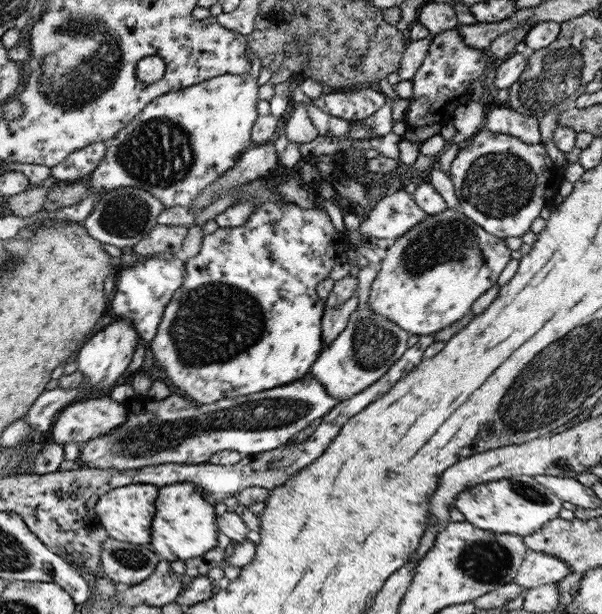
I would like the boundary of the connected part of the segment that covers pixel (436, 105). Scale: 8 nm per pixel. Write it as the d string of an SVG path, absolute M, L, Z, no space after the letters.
M455 28L436 34L430 42L422 65L411 79L413 92L409 98L410 107L403 118L407 129L416 129L435 122L441 125L452 120L452 113L458 106L470 101L468 85L481 77L487 64L487 57L480 49L468 46Z

